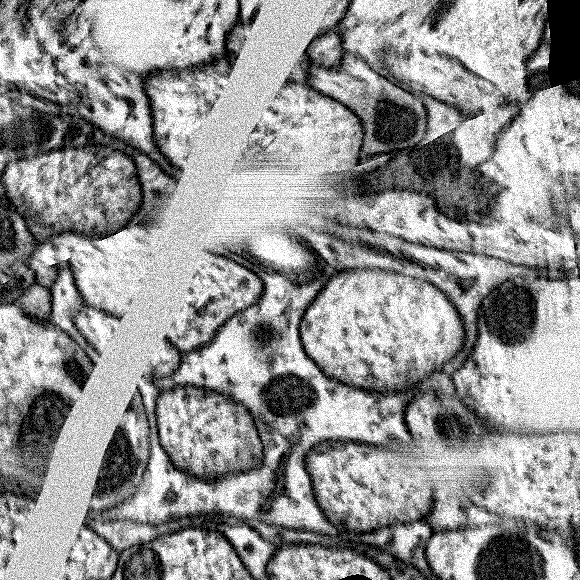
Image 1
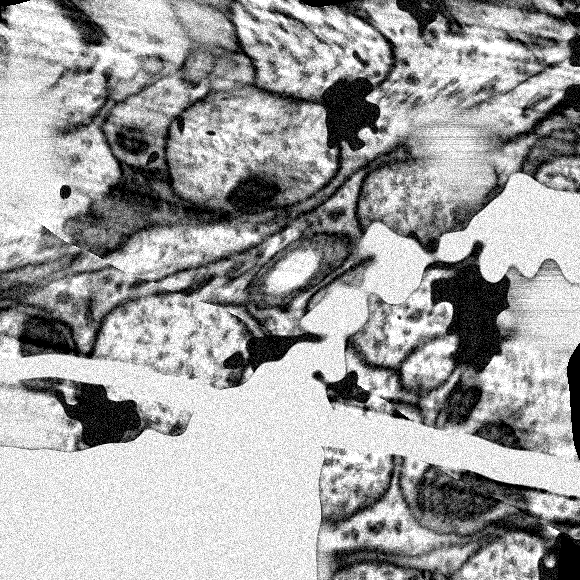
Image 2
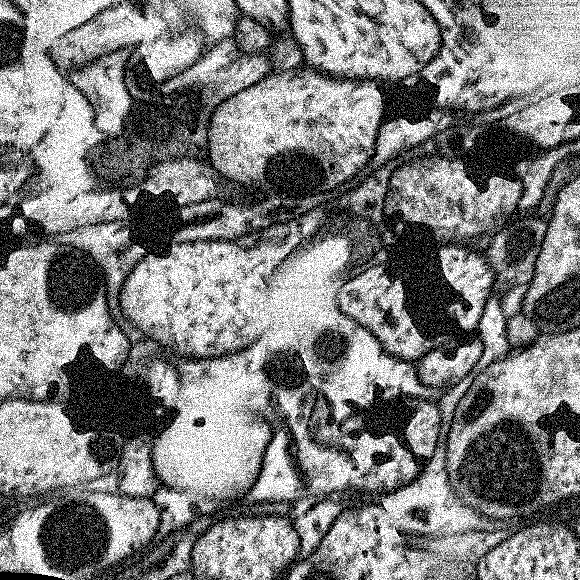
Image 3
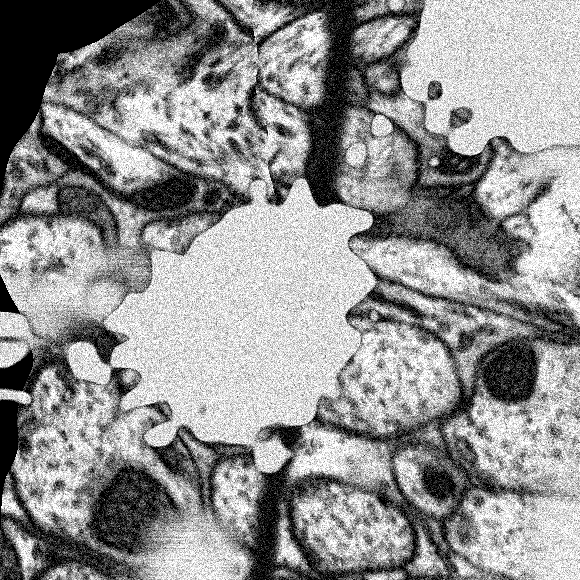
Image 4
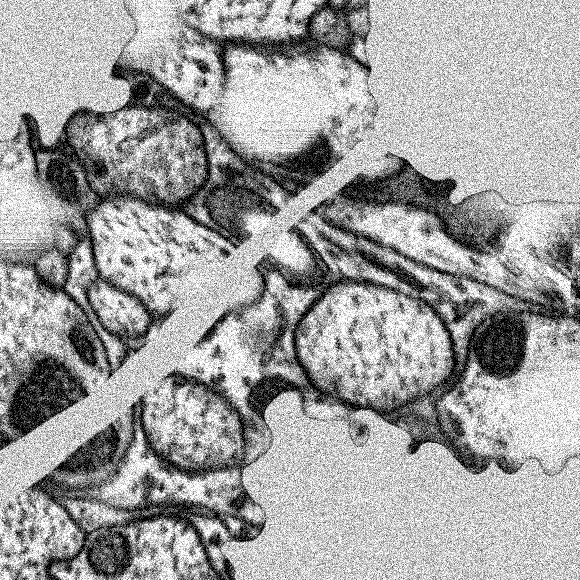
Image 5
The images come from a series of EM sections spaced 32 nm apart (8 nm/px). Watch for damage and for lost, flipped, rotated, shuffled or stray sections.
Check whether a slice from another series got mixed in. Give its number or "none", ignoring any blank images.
none

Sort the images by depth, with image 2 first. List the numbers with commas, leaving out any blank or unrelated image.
2, 4, 5, 1, 3

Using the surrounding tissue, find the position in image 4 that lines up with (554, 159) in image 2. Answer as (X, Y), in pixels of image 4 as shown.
(82, 221)

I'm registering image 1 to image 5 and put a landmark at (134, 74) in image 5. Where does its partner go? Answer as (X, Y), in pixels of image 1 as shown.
(64, 120)

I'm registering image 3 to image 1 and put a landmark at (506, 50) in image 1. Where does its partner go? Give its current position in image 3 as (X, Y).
(43, 3)

